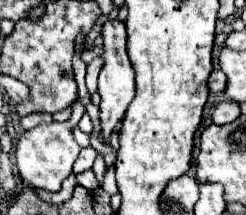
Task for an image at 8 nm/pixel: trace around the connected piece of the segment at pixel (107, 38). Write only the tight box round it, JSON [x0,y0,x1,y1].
[98,19,134,143]

